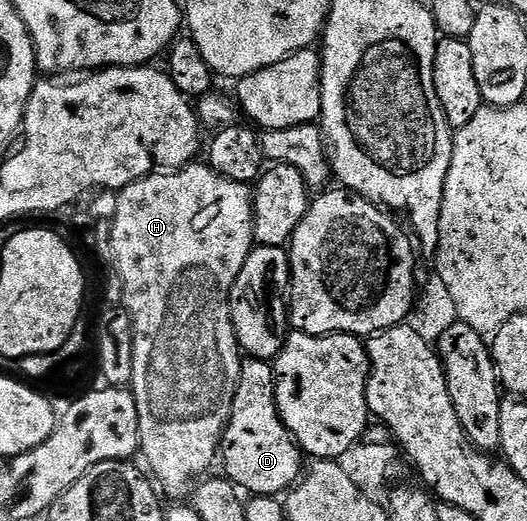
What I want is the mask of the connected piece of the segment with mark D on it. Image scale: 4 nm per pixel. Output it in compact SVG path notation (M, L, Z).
M247 358L243 362L238 392L234 398L234 414L226 427L227 436L246 435L246 440L236 444L230 451L230 460L226 463L230 470L229 478L235 484L254 491L250 493L258 497L278 497L289 492L299 482L304 471L304 452L290 434L283 416L282 419L278 416L278 399L274 396L274 371L270 367L273 366L265 359Z

